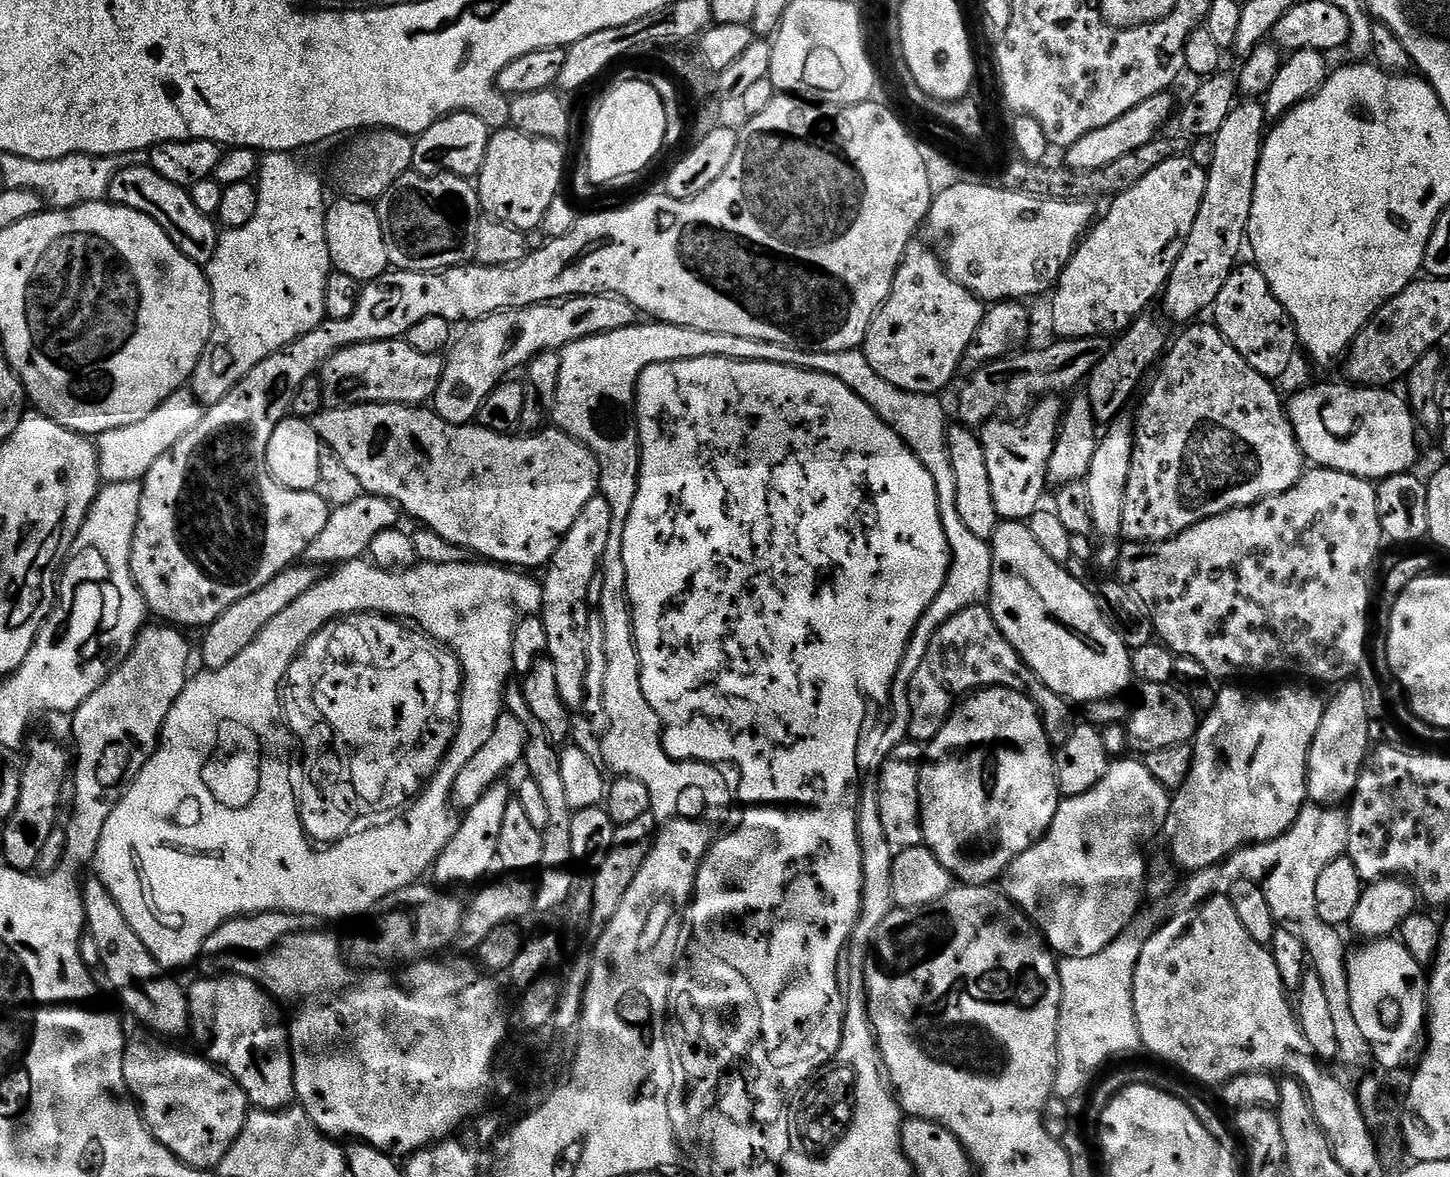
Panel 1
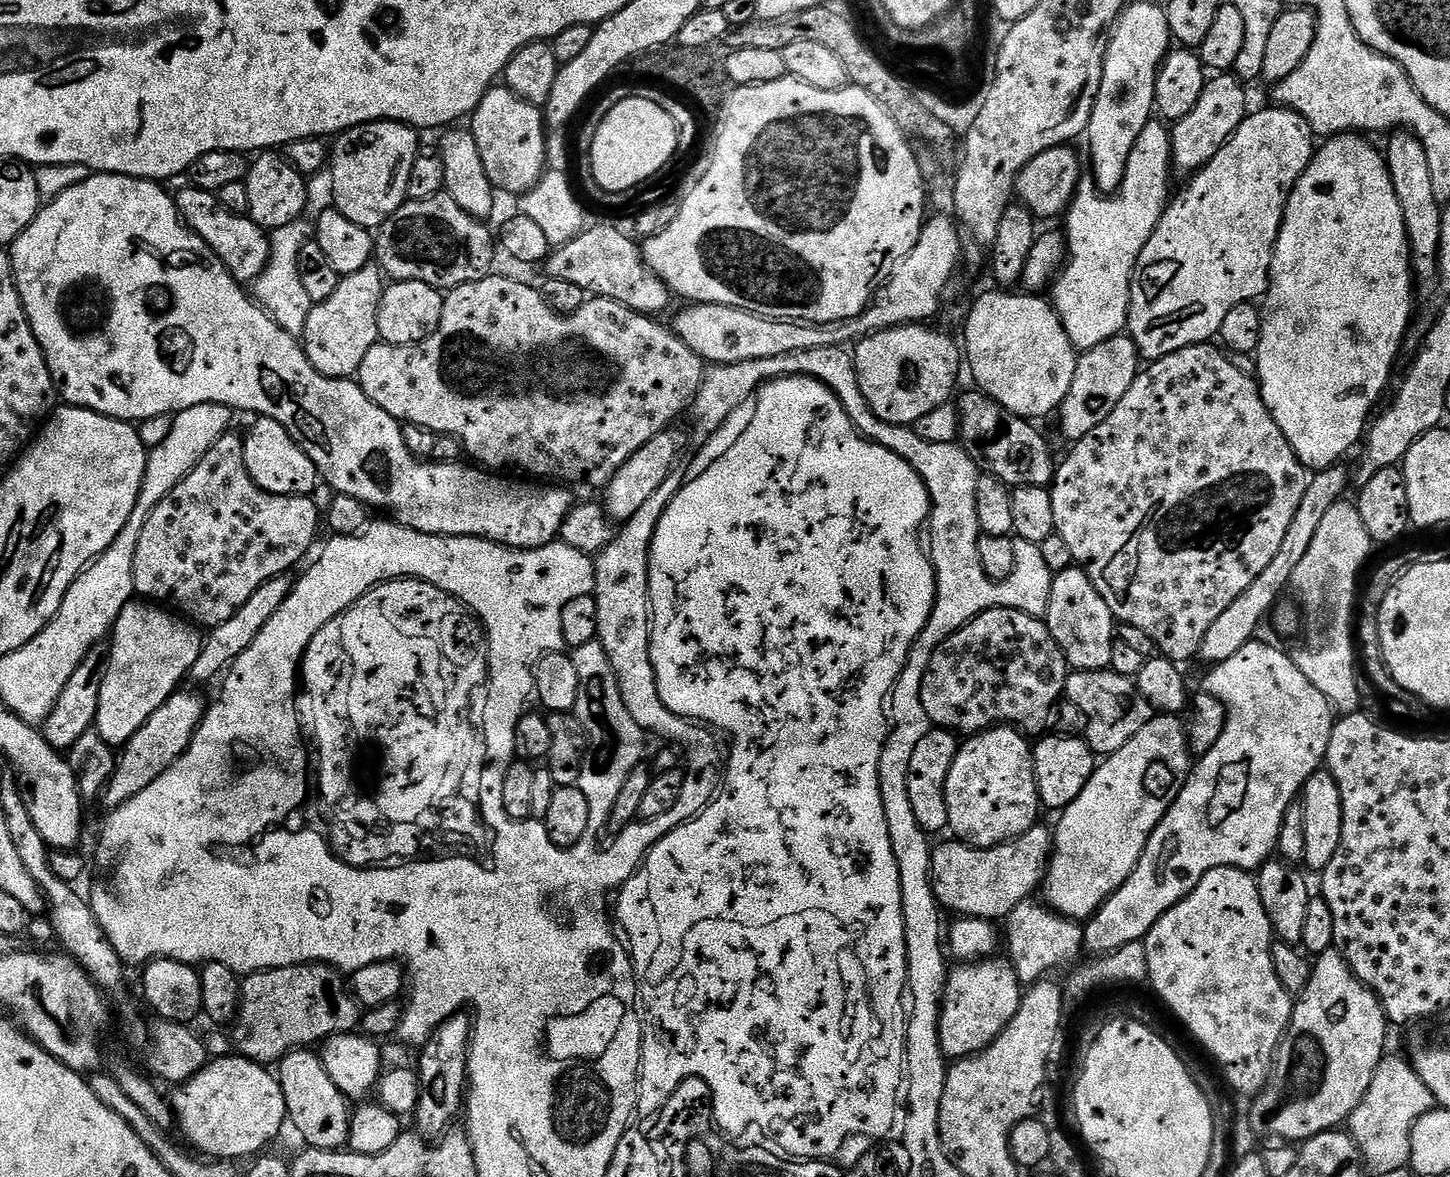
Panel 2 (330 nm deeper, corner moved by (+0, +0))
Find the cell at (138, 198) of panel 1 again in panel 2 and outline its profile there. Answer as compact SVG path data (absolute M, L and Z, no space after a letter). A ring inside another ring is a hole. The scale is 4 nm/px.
M191 186L174 196L176 209L180 211L180 218L198 233L214 250L214 254L228 268L228 273L245 286L251 285L266 270L266 262L270 262L272 249L271 235L253 222L248 216L230 214L226 206L222 206L219 195L207 192L201 188Z

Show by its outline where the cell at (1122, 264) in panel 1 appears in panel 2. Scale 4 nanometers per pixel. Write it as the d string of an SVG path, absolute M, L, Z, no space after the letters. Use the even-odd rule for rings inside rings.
M1235 74L1213 75L1205 83L1202 98L1198 98L1194 110L1190 110L1186 118L1171 125L1172 159L1177 173L1194 174L1198 169L1205 168L1210 158L1214 158L1214 154L1218 154L1218 150L1226 146L1234 130L1238 130L1238 126L1250 112L1248 96L1243 87L1245 88L1245 85Z

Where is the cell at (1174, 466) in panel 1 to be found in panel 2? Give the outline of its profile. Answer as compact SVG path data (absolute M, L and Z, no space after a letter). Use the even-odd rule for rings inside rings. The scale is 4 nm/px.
M1211 343L1195 344L1172 352L1161 360L1151 361L1147 365L1148 369L1145 367L1137 371L1122 402L1118 402L1118 406L1110 410L1110 418L1094 426L1094 430L1090 430L1086 438L1071 445L1072 453L1064 461L1059 461L1056 479L1050 485L1056 535L1070 546L1073 561L1083 568L1090 582L1094 582L1094 590L1102 594L1113 617L1120 624L1146 630L1146 634L1154 638L1159 655L1177 662L1185 662L1184 660L1199 653L1202 638L1206 638L1206 630L1210 630L1210 625L1221 616L1222 610L1226 610L1226 606L1230 606L1234 598L1241 596L1255 582L1258 574L1266 570L1266 566L1270 566L1274 554L1278 554L1278 546L1282 546L1282 538L1286 538L1286 530L1290 530L1290 521L1294 519L1294 514L1298 514L1302 494L1306 494L1310 479L1309 469L1301 464L1286 434L1282 434L1278 422L1274 422L1272 411L1268 409L1260 393L1259 383L1232 366L1219 347L1212 347L1216 346Z

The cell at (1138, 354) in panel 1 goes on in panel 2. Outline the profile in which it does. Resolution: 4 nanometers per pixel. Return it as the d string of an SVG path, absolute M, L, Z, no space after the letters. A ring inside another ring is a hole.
M1271 107L1264 108L1261 112L1253 111L1245 116L1244 121L1238 126L1238 130L1234 130L1232 137L1226 142L1226 146L1222 146L1222 150L1218 150L1218 154L1214 154L1214 158L1210 158L1210 162L1205 168L1200 168L1194 173L1189 179L1192 181L1177 196L1175 193L1171 197L1154 234L1150 234L1150 242L1146 242L1146 246L1138 258L1136 269L1132 272L1126 332L1136 343L1137 353L1145 361L1161 360L1164 356L1169 356L1172 352L1177 352L1183 348L1215 341L1219 337L1220 327L1226 318L1226 314L1230 314L1230 310L1234 310L1234 306L1259 301L1267 293L1268 275L1272 269L1272 255L1276 249L1276 239L1282 226L1284 207L1288 201L1288 195L1296 188L1298 178L1304 173L1306 166L1310 166L1314 151L1314 143L1312 144L1314 133L1311 126L1306 122L1306 118L1302 118L1302 114L1298 114L1292 108Z

